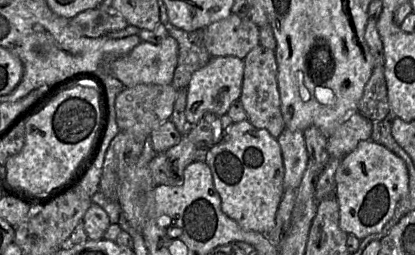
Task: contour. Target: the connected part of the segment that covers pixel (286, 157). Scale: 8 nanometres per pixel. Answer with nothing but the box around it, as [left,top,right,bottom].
[277,128,308,191]

